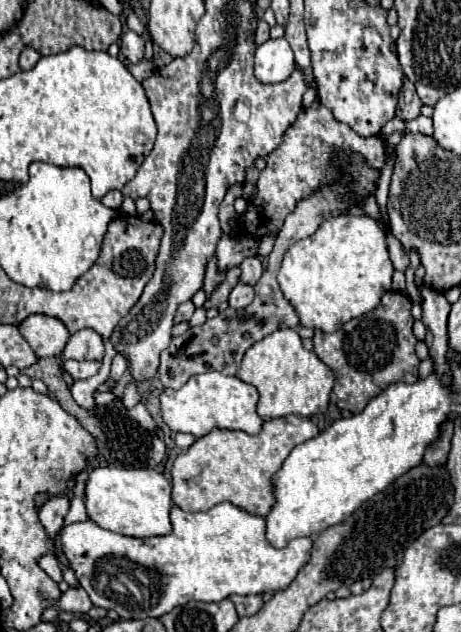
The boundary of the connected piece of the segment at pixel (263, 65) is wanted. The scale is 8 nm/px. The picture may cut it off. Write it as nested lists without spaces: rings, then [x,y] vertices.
[[[268,39],[256,47],[254,75],[260,83],[280,83],[290,77],[294,55],[286,39]]]

